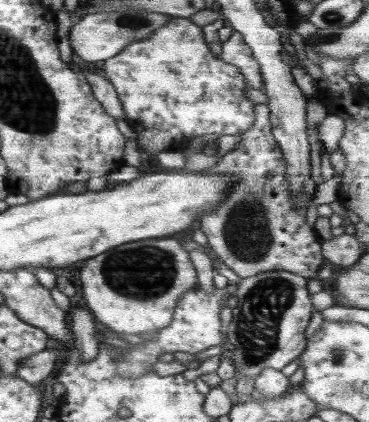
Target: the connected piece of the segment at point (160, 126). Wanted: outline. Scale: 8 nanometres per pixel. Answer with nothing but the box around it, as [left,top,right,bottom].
[102,17,255,155]

